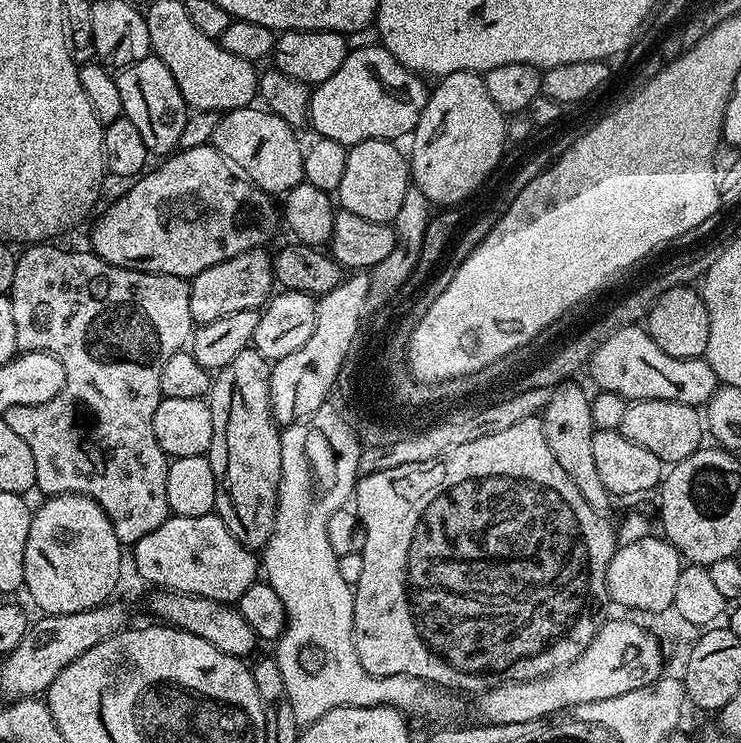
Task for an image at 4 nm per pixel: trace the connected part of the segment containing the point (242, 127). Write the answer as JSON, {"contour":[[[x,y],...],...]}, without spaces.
{"contour":[[[249,106],[223,113],[210,143],[228,159],[239,175],[260,191],[286,194],[304,180],[304,148],[296,136],[299,136],[297,129],[282,122],[278,114],[260,106]]]}

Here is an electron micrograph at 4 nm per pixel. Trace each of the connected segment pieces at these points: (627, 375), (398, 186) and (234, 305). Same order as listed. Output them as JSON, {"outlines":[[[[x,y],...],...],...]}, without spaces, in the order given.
{"outlines":[[[[640,324],[626,326],[625,329],[620,329],[616,334],[607,338],[606,342],[602,342],[588,360],[586,372],[592,375],[593,382],[597,384],[595,387],[599,391],[617,392],[623,400],[629,402],[634,400],[673,400],[693,406],[704,406],[707,405],[708,400],[718,387],[714,370],[708,365],[707,360],[703,358],[679,360],[666,354],[666,350],[662,350],[662,346],[658,346],[658,342],[654,342],[654,338],[650,338],[647,327]]],[[[367,140],[348,148],[346,171],[338,193],[338,204],[343,211],[358,214],[358,218],[370,222],[392,224],[395,221],[402,197],[410,187],[409,161],[396,147],[391,140]]],[[[252,248],[191,277],[190,314],[197,325],[209,324],[238,310],[259,309],[273,295],[273,257],[264,248]]]]}

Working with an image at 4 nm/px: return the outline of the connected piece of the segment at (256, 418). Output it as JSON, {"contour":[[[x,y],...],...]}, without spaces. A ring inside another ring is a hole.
{"contour":[[[253,347],[242,350],[225,368],[215,373],[212,391],[206,399],[210,406],[210,418],[214,418],[214,438],[210,438],[207,450],[210,470],[214,470],[214,486],[216,487],[215,515],[226,522],[226,530],[242,542],[242,546],[260,550],[267,545],[274,530],[276,517],[276,499],[280,489],[282,474],[282,446],[280,445],[281,429],[272,416],[270,406],[270,374],[272,364]]]}

